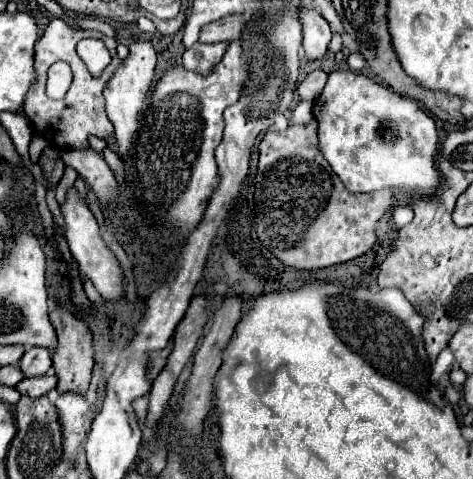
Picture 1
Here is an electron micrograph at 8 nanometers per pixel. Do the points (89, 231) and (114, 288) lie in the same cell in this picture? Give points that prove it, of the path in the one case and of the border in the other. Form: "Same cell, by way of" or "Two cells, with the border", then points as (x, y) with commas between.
Same cell, by way of (105, 272)

